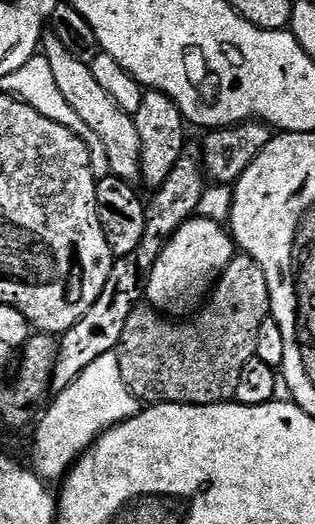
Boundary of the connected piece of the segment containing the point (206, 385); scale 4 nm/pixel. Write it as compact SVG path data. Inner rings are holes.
M236 254L235 258L229 261L227 268L216 278L205 302L190 321L176 321L150 305L135 306L129 314L117 348L121 377L125 377L128 389L147 405L157 403L202 405L234 400L241 369L245 369L245 361L255 358L257 333L261 330L261 321L268 319L270 314L271 298L265 269L261 269L261 265L253 255Z

